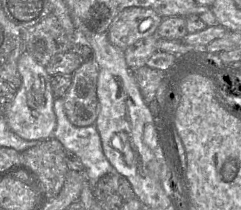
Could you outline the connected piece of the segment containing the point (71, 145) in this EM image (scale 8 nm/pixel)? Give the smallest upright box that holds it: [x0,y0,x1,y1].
[52,98,118,192]

